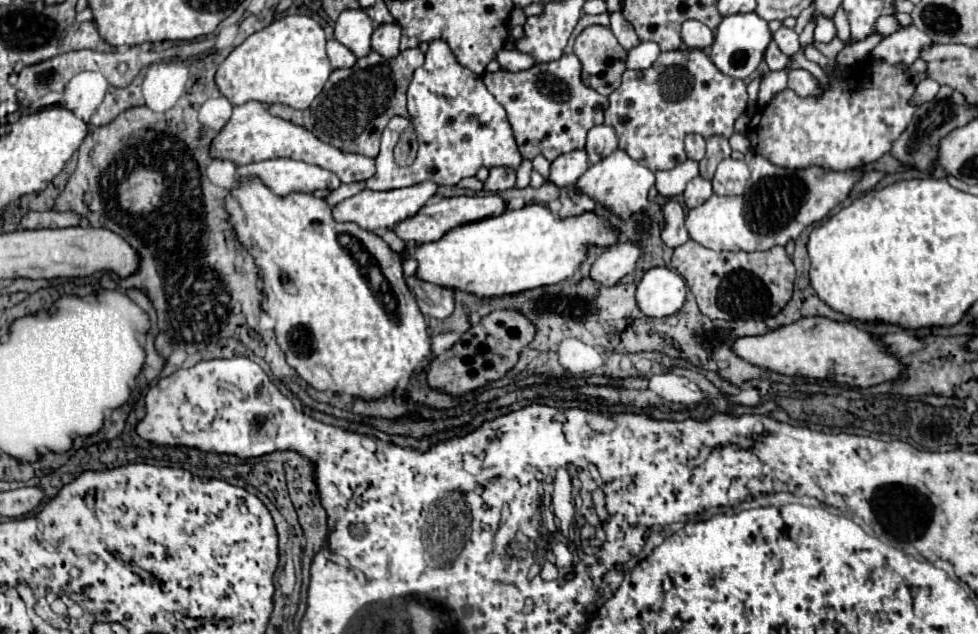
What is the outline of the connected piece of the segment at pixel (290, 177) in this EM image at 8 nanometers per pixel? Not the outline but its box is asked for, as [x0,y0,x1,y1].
[236,158,340,196]

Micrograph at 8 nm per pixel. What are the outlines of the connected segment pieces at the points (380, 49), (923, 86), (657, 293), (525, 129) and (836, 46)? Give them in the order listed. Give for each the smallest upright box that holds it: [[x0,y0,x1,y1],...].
[[372,22,402,58],[912,78,940,104],[636,266,686,318],[482,54,608,162],[814,38,844,58]]

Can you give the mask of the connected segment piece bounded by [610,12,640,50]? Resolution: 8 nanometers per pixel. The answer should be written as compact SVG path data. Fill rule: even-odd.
M612 12L610 14L610 30L614 32L614 36L620 42L620 46L626 48L626 50L630 50L630 48L634 48L634 46L640 44L638 36L636 36L636 32L632 28L632 24L624 20L622 12Z

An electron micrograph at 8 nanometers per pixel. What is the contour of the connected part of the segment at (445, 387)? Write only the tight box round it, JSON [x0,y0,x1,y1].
[428,310,536,396]

